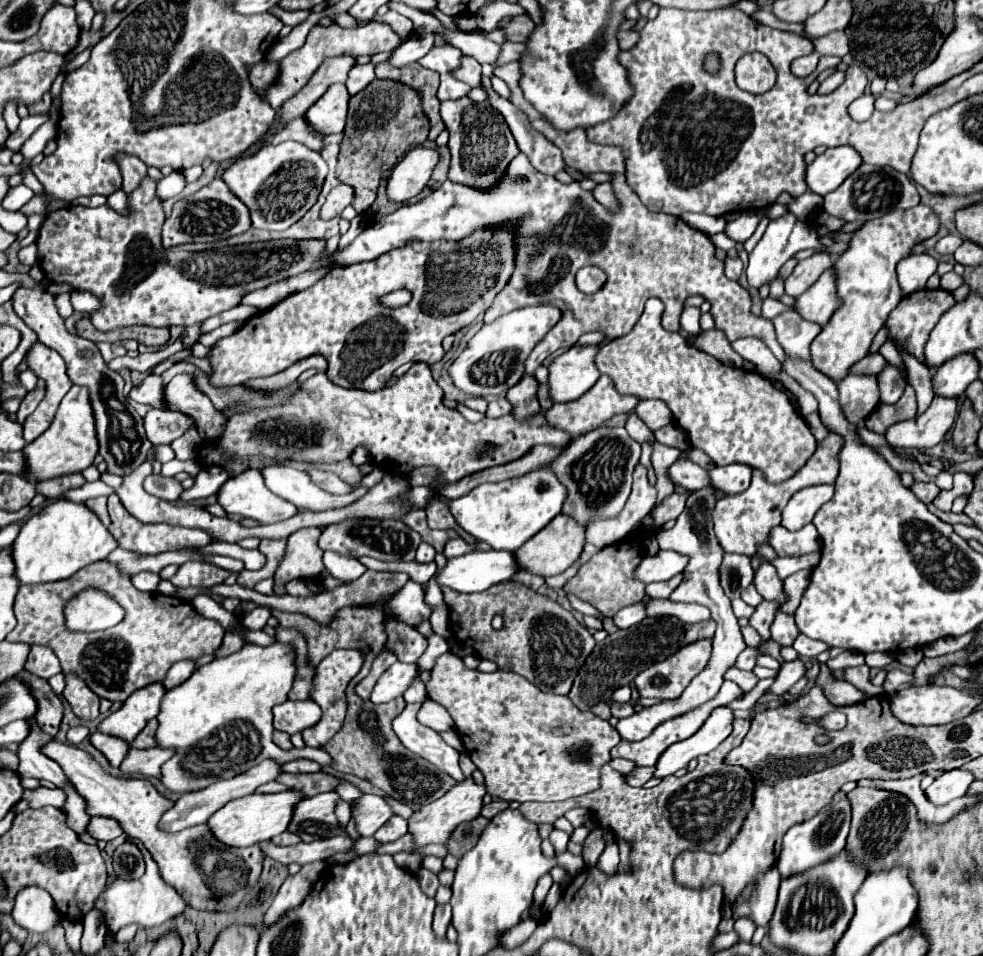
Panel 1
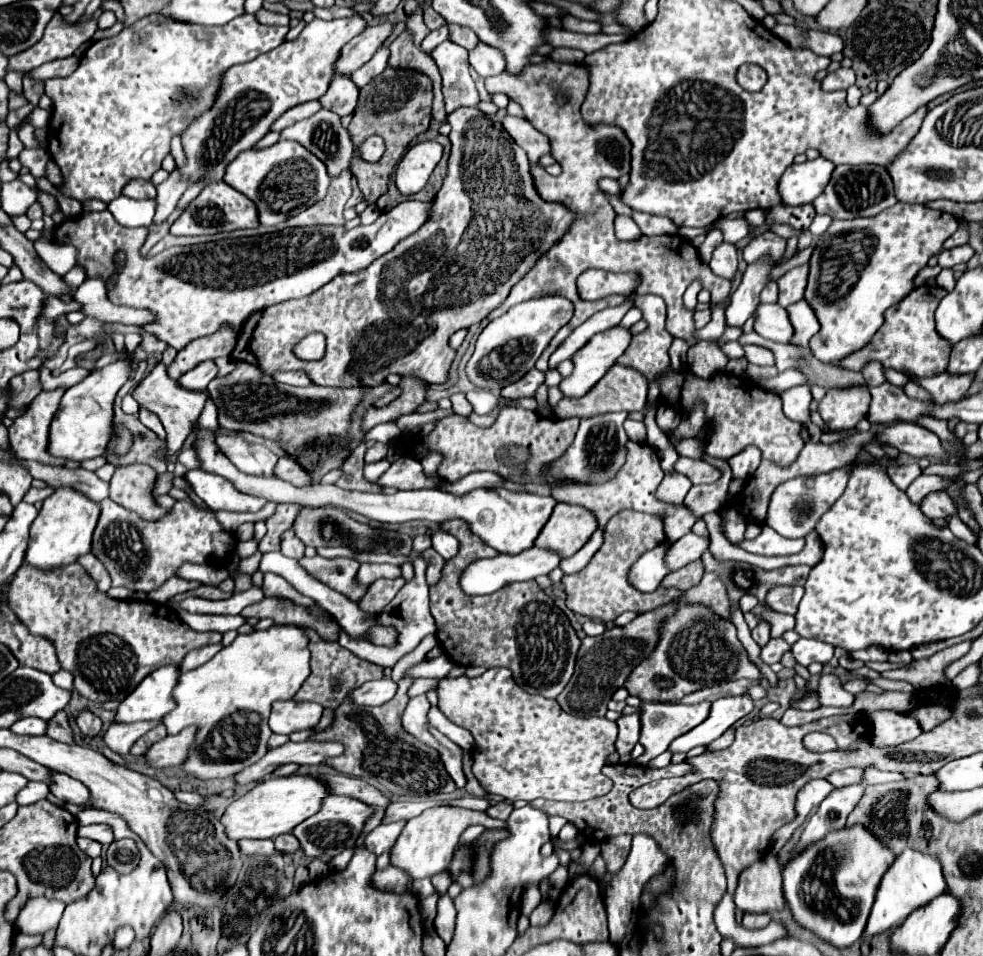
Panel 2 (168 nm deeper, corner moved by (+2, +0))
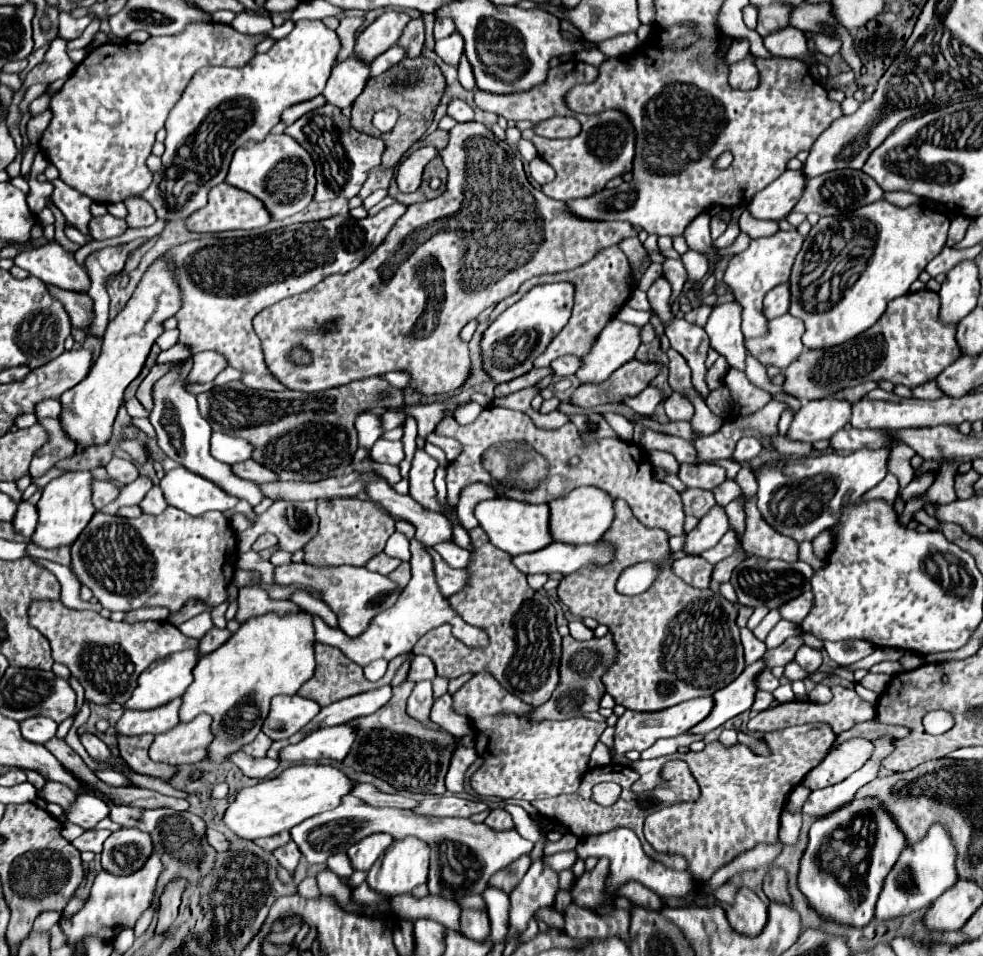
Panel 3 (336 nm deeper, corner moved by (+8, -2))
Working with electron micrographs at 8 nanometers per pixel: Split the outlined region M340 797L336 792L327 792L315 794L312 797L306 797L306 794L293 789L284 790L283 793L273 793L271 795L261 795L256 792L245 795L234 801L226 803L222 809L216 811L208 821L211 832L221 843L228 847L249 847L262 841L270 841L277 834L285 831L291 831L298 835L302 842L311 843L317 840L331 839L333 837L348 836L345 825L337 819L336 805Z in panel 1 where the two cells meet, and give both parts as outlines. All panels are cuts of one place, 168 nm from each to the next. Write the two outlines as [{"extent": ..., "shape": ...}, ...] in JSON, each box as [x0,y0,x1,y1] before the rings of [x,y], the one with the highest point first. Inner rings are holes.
[{"extent":[208,789,306,847],"shape":[[[293,789],[271,795],[254,792],[226,803],[222,809],[211,816],[208,824],[215,838],[228,847],[253,846],[262,841],[270,841],[277,834],[287,831],[295,807],[304,798],[306,798],[306,794]]]},{"extent":[288,792,348,843],"shape":[[[336,792],[320,793],[304,798],[292,813],[288,831],[298,835],[305,843],[348,836],[345,825],[337,819],[338,801],[340,797]]]}]

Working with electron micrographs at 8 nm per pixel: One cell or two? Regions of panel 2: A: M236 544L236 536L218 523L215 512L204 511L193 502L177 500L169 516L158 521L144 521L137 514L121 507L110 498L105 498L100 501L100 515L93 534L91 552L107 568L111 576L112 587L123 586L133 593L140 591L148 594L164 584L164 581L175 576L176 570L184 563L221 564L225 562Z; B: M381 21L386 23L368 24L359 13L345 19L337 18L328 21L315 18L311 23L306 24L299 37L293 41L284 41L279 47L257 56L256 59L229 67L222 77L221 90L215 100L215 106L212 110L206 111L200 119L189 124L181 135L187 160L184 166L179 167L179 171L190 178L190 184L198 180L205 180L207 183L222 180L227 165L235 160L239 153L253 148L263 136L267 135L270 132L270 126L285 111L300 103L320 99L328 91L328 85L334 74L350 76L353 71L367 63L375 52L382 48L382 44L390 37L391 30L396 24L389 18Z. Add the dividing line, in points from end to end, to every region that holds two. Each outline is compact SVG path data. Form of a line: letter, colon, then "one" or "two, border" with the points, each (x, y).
A: one
B: two, border (369, 24), (340, 49), (332, 63), (334, 73)

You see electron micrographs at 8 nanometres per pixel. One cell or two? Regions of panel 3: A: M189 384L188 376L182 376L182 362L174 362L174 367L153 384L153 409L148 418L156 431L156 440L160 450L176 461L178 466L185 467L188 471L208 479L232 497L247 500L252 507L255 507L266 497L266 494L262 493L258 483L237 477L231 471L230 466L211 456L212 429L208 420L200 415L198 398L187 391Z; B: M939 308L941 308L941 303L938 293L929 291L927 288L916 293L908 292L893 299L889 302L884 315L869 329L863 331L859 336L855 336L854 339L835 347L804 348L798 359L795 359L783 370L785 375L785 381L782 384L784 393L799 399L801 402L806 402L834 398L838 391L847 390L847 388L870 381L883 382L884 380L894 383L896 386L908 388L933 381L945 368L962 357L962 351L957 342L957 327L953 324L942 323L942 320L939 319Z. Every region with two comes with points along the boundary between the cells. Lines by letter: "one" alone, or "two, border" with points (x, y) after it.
A: one
B: one

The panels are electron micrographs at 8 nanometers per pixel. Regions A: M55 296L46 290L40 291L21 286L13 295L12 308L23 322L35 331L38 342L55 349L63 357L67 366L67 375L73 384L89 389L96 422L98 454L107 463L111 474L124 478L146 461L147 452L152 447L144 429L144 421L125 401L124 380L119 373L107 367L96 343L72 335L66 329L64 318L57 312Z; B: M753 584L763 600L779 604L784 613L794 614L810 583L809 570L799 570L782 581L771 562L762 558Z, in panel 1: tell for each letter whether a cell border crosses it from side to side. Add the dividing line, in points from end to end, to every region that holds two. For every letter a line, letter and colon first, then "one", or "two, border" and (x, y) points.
A: one
B: two, border (784, 581), (783, 590), (787, 599), (782, 606)

